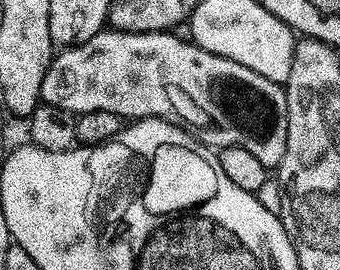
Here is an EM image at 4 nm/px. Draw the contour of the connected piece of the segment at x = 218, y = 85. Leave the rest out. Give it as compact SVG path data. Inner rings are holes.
M104 29L103 33L85 44L72 46L56 53L51 60L49 72L45 76L43 102L53 108L68 110L70 114L76 116L109 112L115 113L122 120L142 120L147 118L147 110L149 110L147 100L151 92L157 94L157 90L163 88L165 84L179 86L207 110L207 118L209 114L213 114L215 120L219 120L231 132L231 138L215 140L216 151L228 150L232 146L245 148L245 152L253 152L253 156L257 156L257 160L265 164L267 171L278 171L279 165L285 160L289 140L289 108L286 89L265 80L265 76L257 76L257 72L249 68L241 68L241 64L233 64L233 60L213 56L196 46L194 41L186 37L185 39L178 38L177 35L178 33L175 32L127 34L124 30Z

